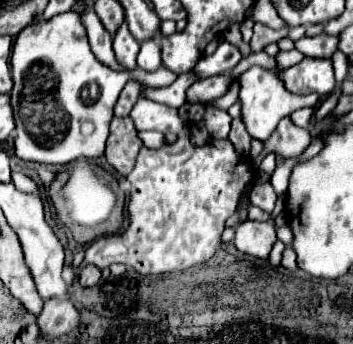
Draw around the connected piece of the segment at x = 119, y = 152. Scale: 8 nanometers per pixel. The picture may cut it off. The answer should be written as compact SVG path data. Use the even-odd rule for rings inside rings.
M114 118L110 126L110 138L106 146L106 160L108 164L120 174L128 176L134 168L136 156L142 148L142 140L138 138L138 130L134 128L132 120L126 118Z

